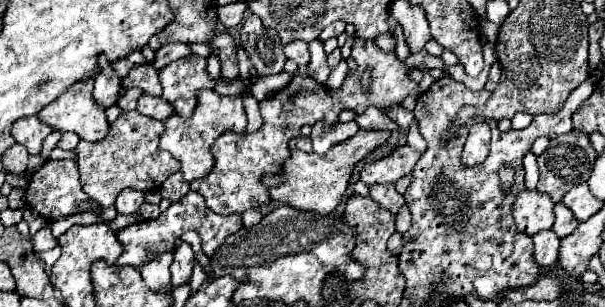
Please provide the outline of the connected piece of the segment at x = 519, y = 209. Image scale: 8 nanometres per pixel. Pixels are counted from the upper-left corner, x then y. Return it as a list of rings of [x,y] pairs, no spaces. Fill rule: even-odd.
[[[521,191],[513,205],[513,219],[517,229],[529,237],[551,229],[555,221],[553,201],[539,191]]]

